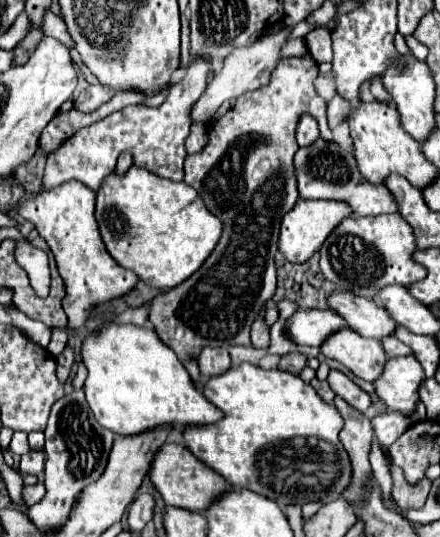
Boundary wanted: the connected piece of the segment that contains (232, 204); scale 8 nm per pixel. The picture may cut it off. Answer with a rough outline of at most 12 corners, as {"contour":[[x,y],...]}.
{"contour":[[311,52],[279,60],[185,158],[223,222],[149,322],[197,388],[211,340],[253,346],[303,112],[331,140]]}

